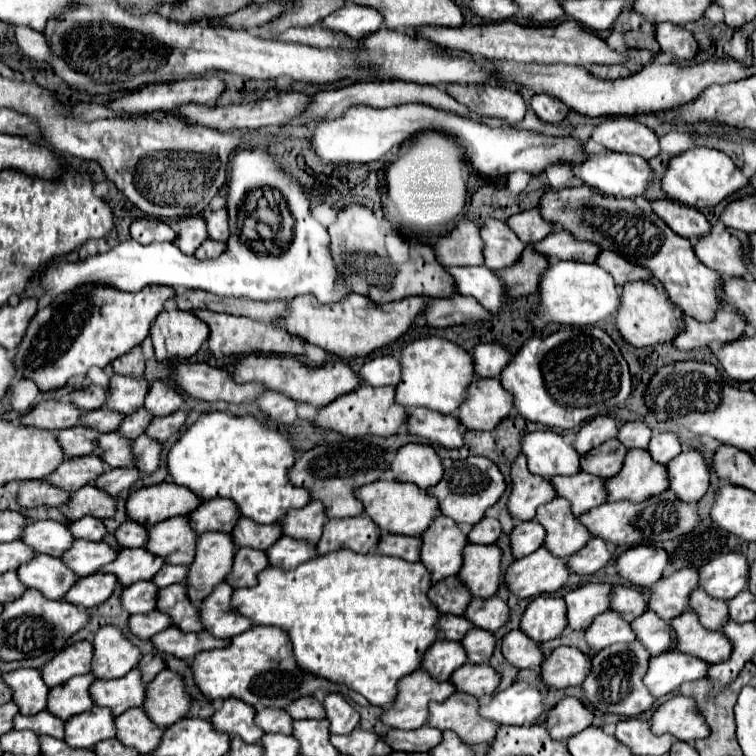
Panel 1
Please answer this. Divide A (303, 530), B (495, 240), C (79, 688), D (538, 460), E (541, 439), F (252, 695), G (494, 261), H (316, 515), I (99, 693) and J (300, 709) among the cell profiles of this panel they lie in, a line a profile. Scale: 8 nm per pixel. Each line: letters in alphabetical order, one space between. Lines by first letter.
A H
B G
C
D E
F
I
J

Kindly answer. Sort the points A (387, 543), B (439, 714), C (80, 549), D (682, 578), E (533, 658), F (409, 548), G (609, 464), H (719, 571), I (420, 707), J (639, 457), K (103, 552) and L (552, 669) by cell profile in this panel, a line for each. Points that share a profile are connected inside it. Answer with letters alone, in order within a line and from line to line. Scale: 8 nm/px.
A F
B
C K
D
E
G
H
I
J
L

